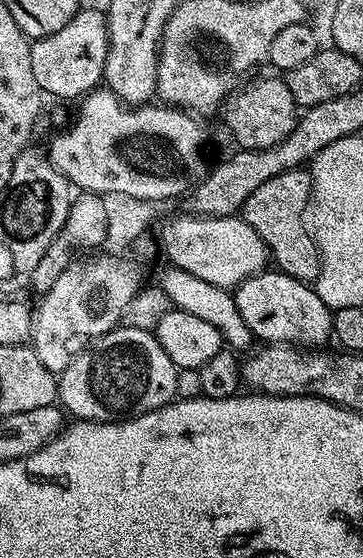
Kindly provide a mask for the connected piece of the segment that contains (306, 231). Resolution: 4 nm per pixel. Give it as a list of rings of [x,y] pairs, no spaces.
[[[306,168],[285,170],[280,176],[260,184],[252,196],[242,206],[240,216],[264,240],[273,265],[283,274],[292,276],[301,282],[317,283],[322,261],[318,255],[318,245],[314,242],[311,227],[308,225],[308,211],[312,206],[314,185],[310,171]]]

